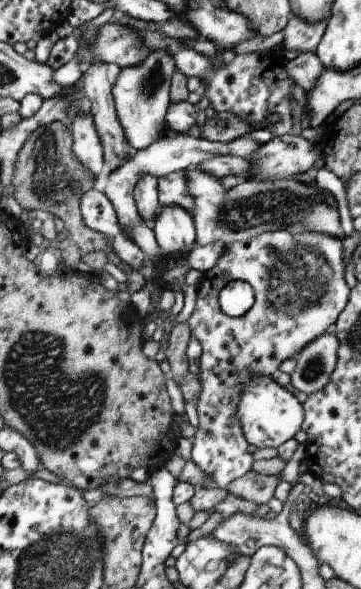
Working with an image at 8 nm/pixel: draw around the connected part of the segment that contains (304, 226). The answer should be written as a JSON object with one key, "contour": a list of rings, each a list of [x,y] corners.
{"contour":[[[188,167],[184,172],[186,192],[193,200],[191,217],[196,245],[204,246],[216,241],[225,245],[280,229],[291,233],[310,231],[343,237],[336,207],[330,207],[319,190],[315,191],[294,179],[239,180],[235,186],[224,189],[219,178],[198,167]]]}

